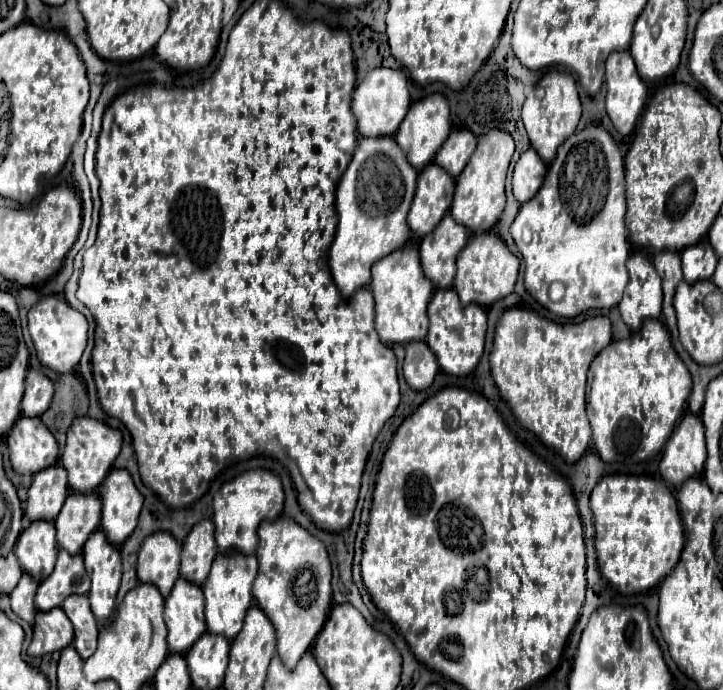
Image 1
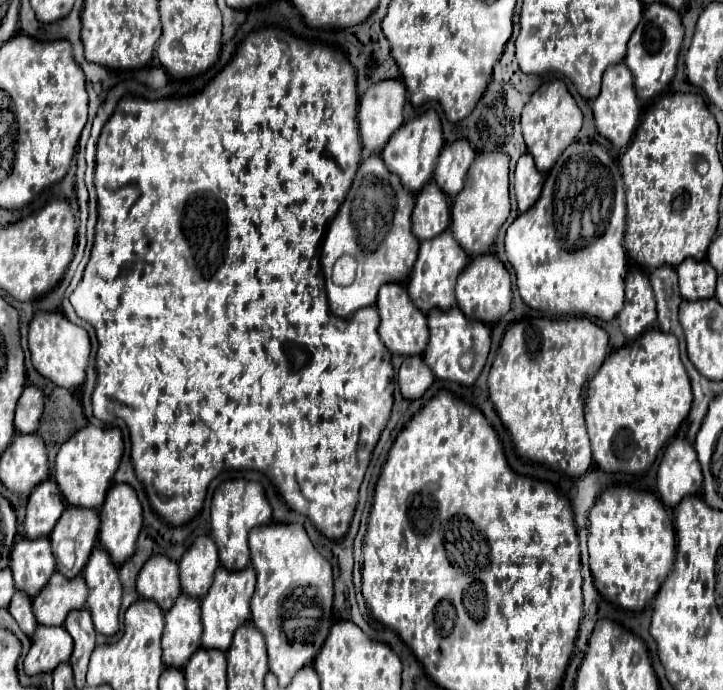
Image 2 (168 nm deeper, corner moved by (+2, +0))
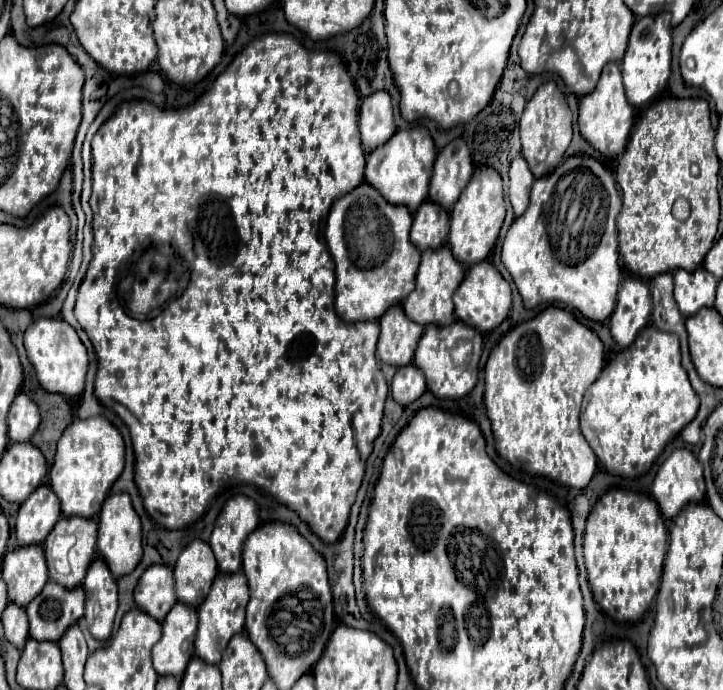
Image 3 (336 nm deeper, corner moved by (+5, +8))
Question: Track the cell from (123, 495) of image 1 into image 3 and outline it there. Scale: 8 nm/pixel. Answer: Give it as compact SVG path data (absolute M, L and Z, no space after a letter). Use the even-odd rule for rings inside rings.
M111 493L105 499L105 503L101 507L101 513L99 513L97 551L117 579L121 575L131 573L135 569L135 565L141 561L141 555L143 555L143 549L141 549L141 521L139 521L137 511L133 509L129 493Z

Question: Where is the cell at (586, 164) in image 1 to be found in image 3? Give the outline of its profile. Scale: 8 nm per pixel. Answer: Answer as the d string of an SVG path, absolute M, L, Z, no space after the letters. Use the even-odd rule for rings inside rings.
M587 155L567 157L549 175L533 183L531 203L527 211L507 229L501 249L501 261L511 273L527 309L533 309L541 303L565 303L573 309L579 309L593 321L609 319L621 285L621 265L617 251L617 217L621 203L621 191L613 173L599 159ZM579 215L581 225L575 225Z

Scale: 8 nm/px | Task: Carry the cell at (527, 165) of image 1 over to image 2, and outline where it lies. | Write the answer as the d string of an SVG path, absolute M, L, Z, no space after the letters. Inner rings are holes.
M524 153L514 169L514 191L516 191L516 203L518 203L518 211L524 213L528 211L540 197L542 185L544 185L544 177L542 173L534 167L534 159L532 155Z

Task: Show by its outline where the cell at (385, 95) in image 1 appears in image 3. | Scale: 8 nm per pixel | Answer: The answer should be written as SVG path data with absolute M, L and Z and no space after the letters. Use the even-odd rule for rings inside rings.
M375 91L375 95L363 99L359 109L359 131L365 151L373 151L391 139L395 133L395 123L389 93Z

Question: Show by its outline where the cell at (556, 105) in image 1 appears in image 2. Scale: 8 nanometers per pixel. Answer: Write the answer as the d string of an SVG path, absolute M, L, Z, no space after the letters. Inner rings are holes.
M550 81L550 83L544 83L532 95L530 103L522 111L520 125L522 125L522 133L524 133L528 153L534 157L536 169L540 173L548 173L552 169L552 165L556 163L556 159L562 155L562 151L578 135L578 131L582 127L582 113L578 109L574 97L570 95L568 87L562 81Z

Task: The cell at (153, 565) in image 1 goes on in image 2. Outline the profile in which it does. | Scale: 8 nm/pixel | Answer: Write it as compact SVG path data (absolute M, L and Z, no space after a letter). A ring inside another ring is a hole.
M162 555L148 559L138 575L136 589L142 599L154 601L166 613L180 595L178 565L170 559L164 559Z

